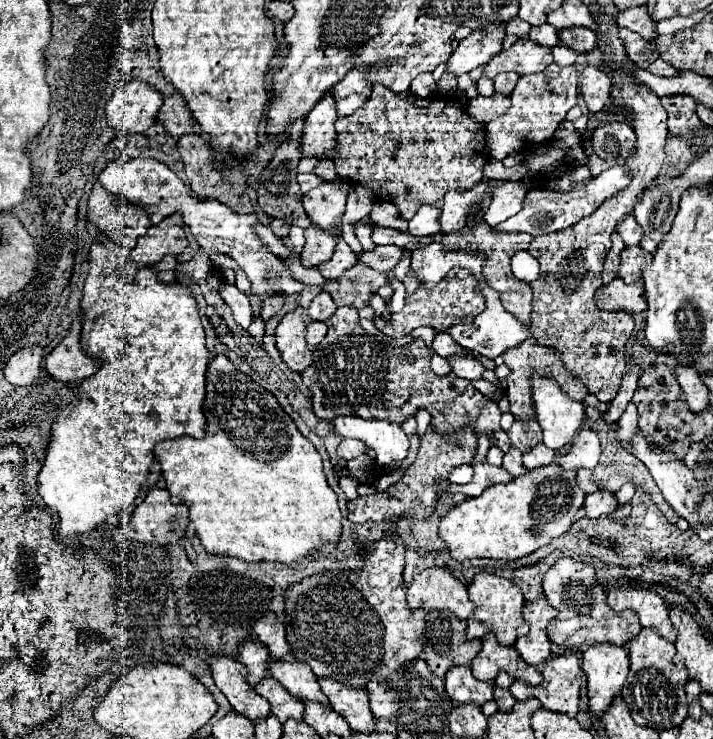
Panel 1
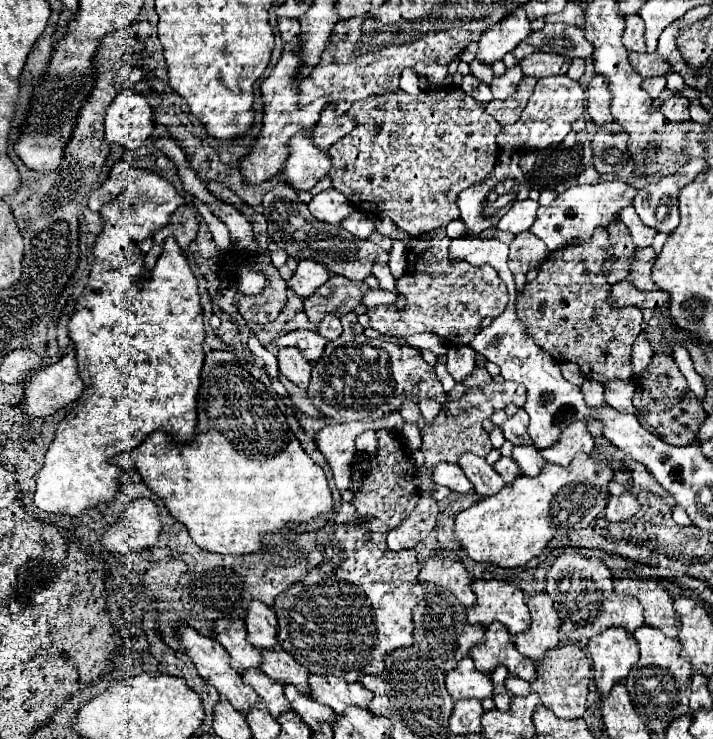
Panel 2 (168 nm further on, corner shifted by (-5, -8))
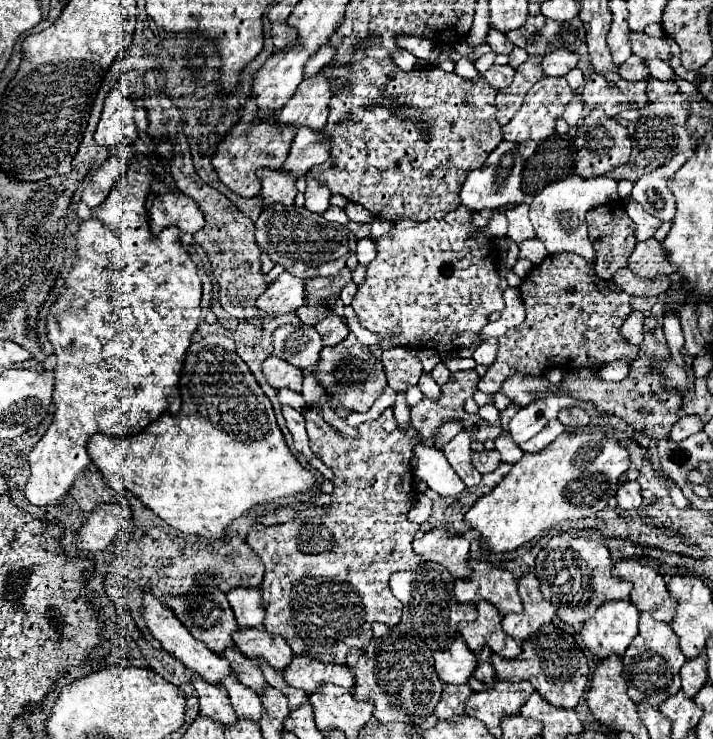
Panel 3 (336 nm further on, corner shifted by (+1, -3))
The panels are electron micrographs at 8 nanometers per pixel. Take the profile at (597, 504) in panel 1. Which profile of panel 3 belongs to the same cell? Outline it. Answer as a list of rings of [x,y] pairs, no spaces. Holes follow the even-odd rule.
[[[626,481],[616,491],[616,507],[618,509],[636,509],[642,503],[640,485],[636,481]]]

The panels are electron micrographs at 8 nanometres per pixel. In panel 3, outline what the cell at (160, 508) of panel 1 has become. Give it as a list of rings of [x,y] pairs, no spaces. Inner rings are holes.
[[[106,503],[94,509],[80,529],[80,547],[88,551],[104,551],[112,541],[124,533],[132,531],[132,509],[120,503]]]

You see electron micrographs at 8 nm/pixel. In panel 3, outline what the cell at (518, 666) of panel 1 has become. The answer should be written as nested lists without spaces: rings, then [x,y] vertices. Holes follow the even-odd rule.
[[[478,603],[478,619],[474,623],[462,623],[460,633],[464,635],[466,645],[472,653],[480,653],[484,645],[488,645],[496,655],[506,659],[520,657],[520,645],[502,631],[502,615],[490,603]]]

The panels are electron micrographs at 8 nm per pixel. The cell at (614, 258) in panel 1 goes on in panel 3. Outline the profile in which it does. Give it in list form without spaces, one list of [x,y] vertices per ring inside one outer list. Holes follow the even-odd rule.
[[[622,201],[596,207],[594,211],[588,211],[586,215],[588,215],[586,223],[588,223],[588,231],[590,231],[590,241],[596,249],[596,263],[594,263],[596,275],[600,275],[602,279],[612,279],[616,271],[620,271],[628,265],[628,257],[634,251],[634,245],[636,245],[634,223],[626,215],[626,211],[622,211]]]

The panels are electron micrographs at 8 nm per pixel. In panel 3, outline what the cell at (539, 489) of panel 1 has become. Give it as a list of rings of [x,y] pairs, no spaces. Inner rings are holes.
[[[570,433],[560,435],[544,451],[524,453],[518,463],[512,465],[510,473],[486,495],[482,495],[466,513],[464,521],[480,533],[480,543],[486,545],[488,553],[508,553],[516,551],[524,543],[542,535],[550,527],[564,521],[578,521],[604,509],[618,489],[618,477],[628,469],[628,451],[604,433]]]

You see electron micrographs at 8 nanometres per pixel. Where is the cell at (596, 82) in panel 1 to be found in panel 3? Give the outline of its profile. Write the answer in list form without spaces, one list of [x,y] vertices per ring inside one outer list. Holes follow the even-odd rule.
[[[592,73],[580,89],[580,99],[590,109],[602,109],[606,115],[614,117],[627,109],[643,108],[648,103],[646,87],[650,79],[652,77],[636,83],[626,83],[626,79],[614,73]]]

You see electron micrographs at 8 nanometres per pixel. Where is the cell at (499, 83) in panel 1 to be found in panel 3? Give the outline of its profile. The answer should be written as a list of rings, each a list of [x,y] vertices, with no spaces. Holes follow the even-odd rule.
[[[492,65],[486,73],[484,79],[494,87],[494,89],[504,89],[510,85],[514,77],[514,69],[510,65]]]

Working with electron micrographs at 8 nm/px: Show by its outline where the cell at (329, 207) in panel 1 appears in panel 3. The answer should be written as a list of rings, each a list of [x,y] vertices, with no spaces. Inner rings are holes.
[[[308,179],[308,187],[306,187],[304,195],[306,195],[304,207],[312,213],[324,213],[330,207],[332,193],[328,191],[328,187],[318,183],[316,179]]]

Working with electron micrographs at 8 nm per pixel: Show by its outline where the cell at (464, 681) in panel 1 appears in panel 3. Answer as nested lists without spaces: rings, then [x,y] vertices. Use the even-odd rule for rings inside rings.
[[[460,635],[444,651],[436,651],[434,661],[436,661],[434,667],[436,667],[440,681],[456,683],[456,685],[468,683],[470,677],[474,675],[474,669],[478,667],[476,655],[466,647],[466,643],[462,641]]]

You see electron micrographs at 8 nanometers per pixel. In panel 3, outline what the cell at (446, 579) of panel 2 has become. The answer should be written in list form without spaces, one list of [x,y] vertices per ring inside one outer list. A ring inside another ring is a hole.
[[[444,529],[426,531],[414,541],[416,555],[422,555],[426,561],[440,563],[454,579],[468,579],[472,573],[468,567],[468,549],[470,543],[464,537],[450,535]]]

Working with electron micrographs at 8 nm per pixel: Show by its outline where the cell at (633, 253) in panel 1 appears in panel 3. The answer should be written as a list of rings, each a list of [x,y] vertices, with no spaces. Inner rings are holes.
[[[656,239],[636,243],[636,249],[628,259],[628,267],[642,279],[656,279],[660,275],[670,275],[676,269],[674,265],[670,265],[666,251]]]

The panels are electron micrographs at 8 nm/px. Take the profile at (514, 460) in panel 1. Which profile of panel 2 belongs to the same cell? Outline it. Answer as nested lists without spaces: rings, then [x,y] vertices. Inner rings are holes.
[[[502,456],[496,464],[494,464],[494,470],[502,476],[502,480],[508,484],[508,482],[512,482],[516,476],[518,476],[518,466],[516,466],[516,462],[512,460],[512,458],[506,458],[506,456]]]

